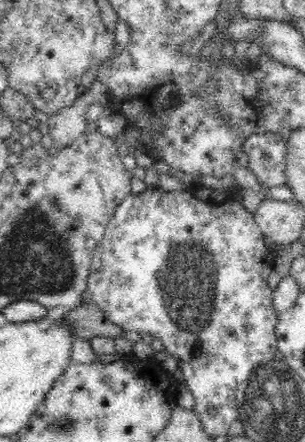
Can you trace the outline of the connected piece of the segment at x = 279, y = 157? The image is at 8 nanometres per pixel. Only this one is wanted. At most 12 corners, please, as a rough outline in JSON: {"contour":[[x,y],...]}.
{"contour":[[282,133],[249,134],[240,153],[265,188],[286,186]]}

